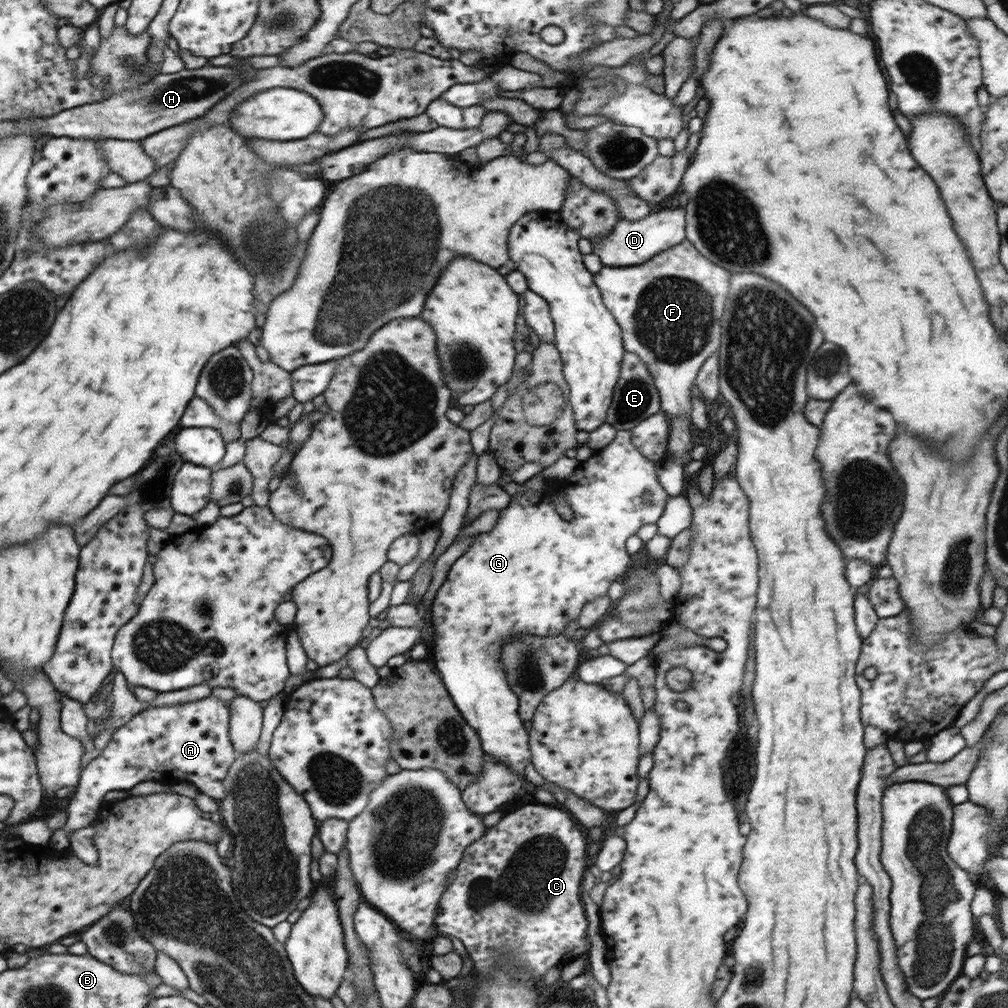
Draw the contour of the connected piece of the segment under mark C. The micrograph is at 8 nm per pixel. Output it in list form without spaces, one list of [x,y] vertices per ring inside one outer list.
[[[536,802],[508,812],[465,849],[454,882],[440,897],[435,926],[443,934],[460,940],[464,952],[473,961],[473,975],[492,977],[500,958],[512,952],[510,964],[518,972],[528,970],[534,982],[542,983],[550,968],[562,969],[574,958],[589,952],[588,920],[581,899],[582,876],[589,865],[588,847],[582,825],[558,806]]]

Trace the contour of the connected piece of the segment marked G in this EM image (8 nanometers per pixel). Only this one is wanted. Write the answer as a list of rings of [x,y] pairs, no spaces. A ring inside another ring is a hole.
[[[617,431],[616,438],[608,446],[596,450],[590,458],[579,463],[567,478],[546,480],[544,486],[537,491],[531,491],[530,482],[524,484],[528,486],[528,490],[510,496],[509,506],[506,509],[500,510],[497,523],[490,531],[474,535],[474,542],[470,544],[470,548],[452,564],[444,584],[436,591],[436,596],[434,597],[428,616],[432,627],[434,627],[432,641],[434,642],[434,647],[432,646],[432,651],[434,662],[436,662],[436,672],[442,677],[442,682],[446,685],[450,698],[454,701],[463,720],[478,734],[481,750],[496,763],[506,764],[508,768],[514,768],[513,772],[524,778],[524,786],[520,788],[518,797],[526,796],[526,794],[534,790],[531,783],[532,772],[526,768],[532,761],[532,754],[529,748],[529,732],[524,727],[525,722],[519,714],[519,698],[518,695],[512,692],[512,688],[510,688],[508,680],[506,680],[506,672],[504,672],[504,666],[502,666],[502,660],[500,660],[500,649],[510,639],[510,634],[534,633],[538,636],[558,636],[564,634],[564,627],[570,621],[578,619],[584,605],[593,601],[596,597],[608,594],[608,589],[614,581],[623,580],[631,572],[633,568],[630,563],[630,555],[626,550],[626,539],[636,534],[638,529],[644,526],[644,524],[657,523],[664,513],[664,508],[669,498],[666,490],[664,490],[664,487],[658,481],[656,463],[644,457],[632,444],[632,431]],[[560,494],[563,495],[574,511],[575,516],[572,521],[567,522],[563,520],[556,512],[554,501]]]

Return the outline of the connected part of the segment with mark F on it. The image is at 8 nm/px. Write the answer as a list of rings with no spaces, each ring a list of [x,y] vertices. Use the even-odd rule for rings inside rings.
[[[687,239],[642,264],[624,267],[604,266],[598,274],[593,275],[593,280],[600,289],[603,304],[620,325],[625,351],[638,355],[650,370],[658,389],[661,410],[667,416],[686,416],[694,434],[700,429],[692,423],[690,417],[690,393],[704,362],[720,348],[720,318],[724,314],[726,294],[730,292],[730,276],[732,274],[728,270],[706,260]]]

